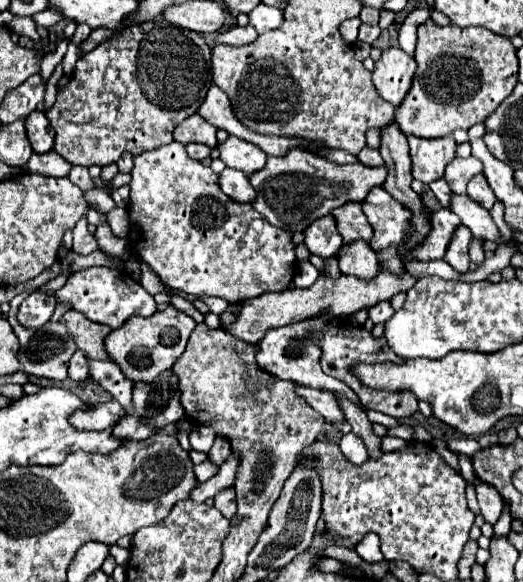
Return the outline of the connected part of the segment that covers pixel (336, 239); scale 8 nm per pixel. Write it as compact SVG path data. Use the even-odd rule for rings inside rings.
M323 216L315 222L311 222L305 230L305 246L309 248L311 254L317 254L321 258L331 258L339 252L343 238L337 232L337 226L331 216Z

